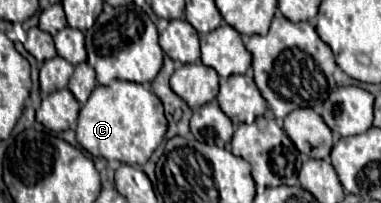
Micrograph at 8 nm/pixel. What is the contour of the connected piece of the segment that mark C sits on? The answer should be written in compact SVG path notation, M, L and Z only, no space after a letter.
M112 80L108 86L96 86L94 92L90 94L88 102L82 106L80 116L78 116L76 140L92 156L102 156L108 162L118 160L118 162L130 164L130 166L144 166L148 162L150 154L162 142L164 132L166 132L166 118L164 118L164 108L162 108L162 102L158 100L158 96L142 84Z

